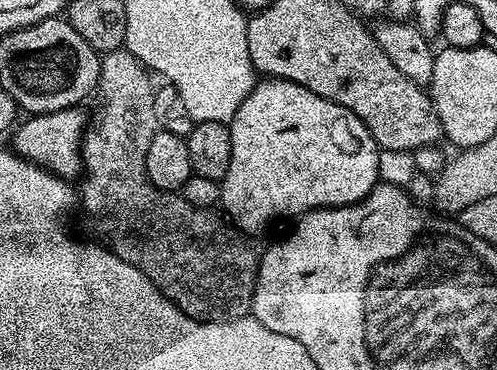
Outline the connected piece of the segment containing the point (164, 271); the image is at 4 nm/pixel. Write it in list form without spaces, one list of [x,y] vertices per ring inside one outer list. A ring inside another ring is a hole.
[[[110,50],[102,57],[101,107],[81,143],[81,202],[85,205],[85,214],[93,221],[96,241],[119,256],[119,260],[127,260],[127,264],[139,268],[139,272],[143,272],[143,276],[147,276],[147,280],[151,280],[151,284],[155,284],[155,288],[159,288],[159,292],[163,292],[163,296],[167,296],[167,300],[175,303],[187,316],[200,322],[248,318],[257,283],[259,246],[253,243],[256,241],[224,213],[216,209],[195,208],[195,204],[181,197],[180,193],[155,188],[151,176],[147,176],[147,147],[151,144],[151,136],[155,136],[159,129],[152,80],[150,71],[130,50]]]

